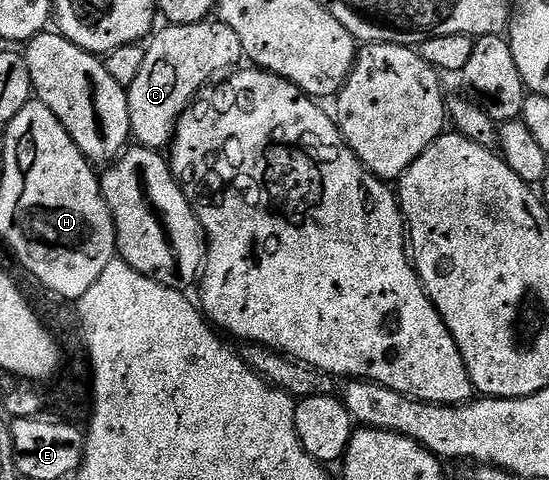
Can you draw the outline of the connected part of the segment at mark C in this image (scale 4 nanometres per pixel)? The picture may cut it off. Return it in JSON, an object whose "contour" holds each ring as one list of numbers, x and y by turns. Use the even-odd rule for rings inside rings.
{"contour":[[208,20,184,26,167,24,164,27,150,39,151,46,146,47,145,64,141,64,137,80,126,87,132,139,146,150,160,152,170,147,179,117,212,81,210,78,238,67,242,63,239,61,245,58,237,32,221,21]]}

